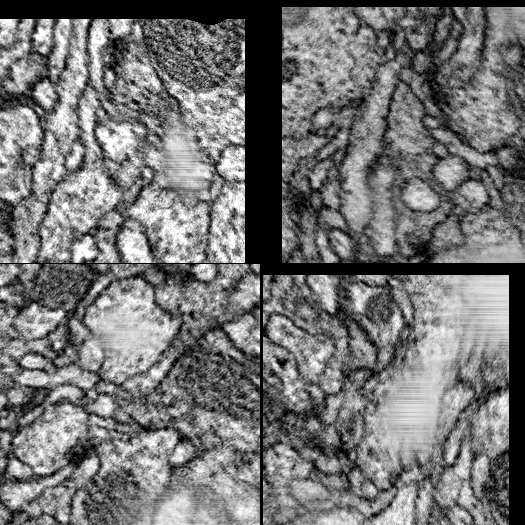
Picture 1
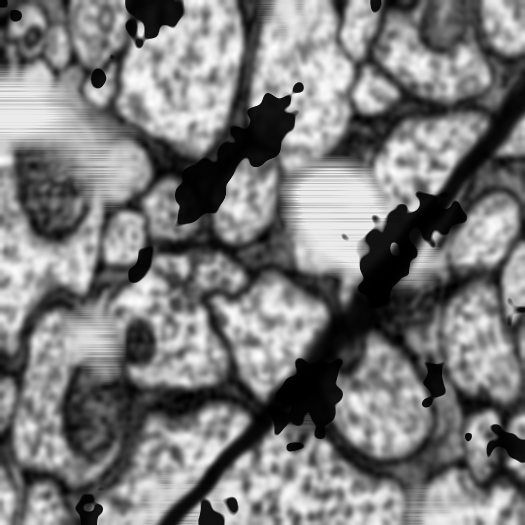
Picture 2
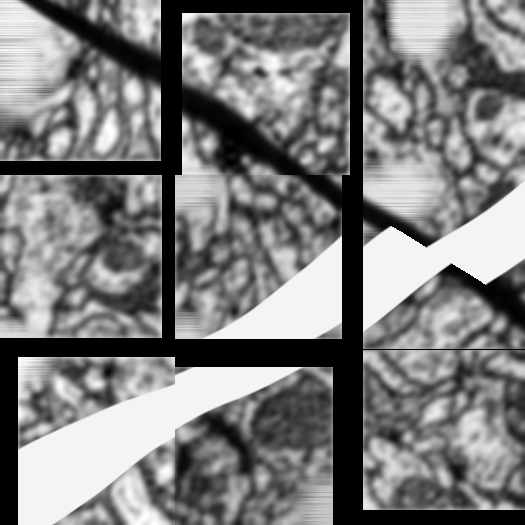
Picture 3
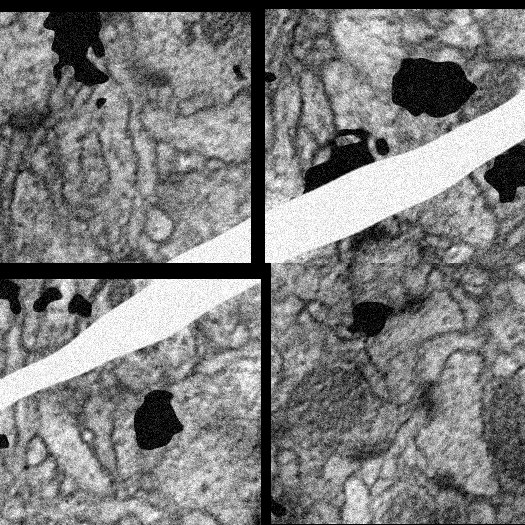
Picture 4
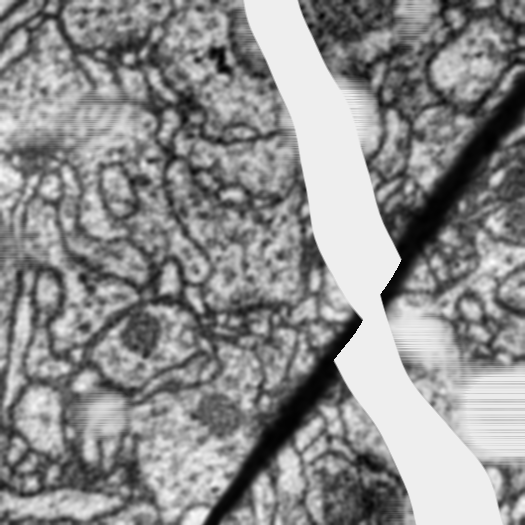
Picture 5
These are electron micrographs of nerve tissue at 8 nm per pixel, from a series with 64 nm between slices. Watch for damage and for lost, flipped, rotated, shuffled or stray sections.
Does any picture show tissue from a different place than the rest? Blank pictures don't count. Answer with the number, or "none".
2

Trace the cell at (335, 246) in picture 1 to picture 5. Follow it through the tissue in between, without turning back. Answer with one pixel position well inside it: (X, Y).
(130, 144)

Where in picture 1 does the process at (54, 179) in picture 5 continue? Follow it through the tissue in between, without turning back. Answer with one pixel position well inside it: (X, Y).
(471, 199)

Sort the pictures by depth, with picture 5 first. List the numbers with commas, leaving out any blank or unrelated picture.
5, 4, 3, 1

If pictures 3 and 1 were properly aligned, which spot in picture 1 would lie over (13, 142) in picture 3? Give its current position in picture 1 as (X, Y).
(522, 189)

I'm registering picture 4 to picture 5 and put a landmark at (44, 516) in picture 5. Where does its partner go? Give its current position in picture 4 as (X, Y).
(63, 520)

